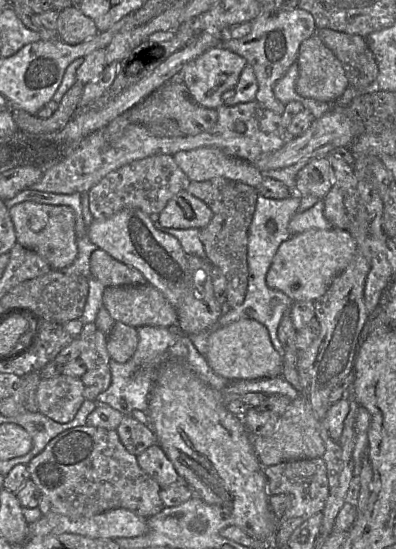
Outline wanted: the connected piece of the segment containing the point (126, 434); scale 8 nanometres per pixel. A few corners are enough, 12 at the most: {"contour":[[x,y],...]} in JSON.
{"contour":[[124,415],[116,432],[126,450],[140,455],[157,444],[150,425]]}

